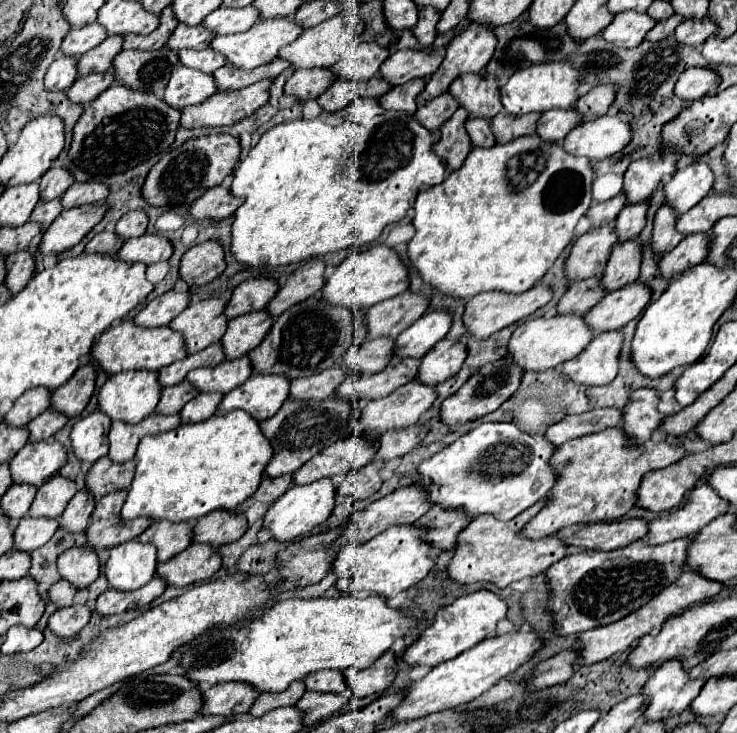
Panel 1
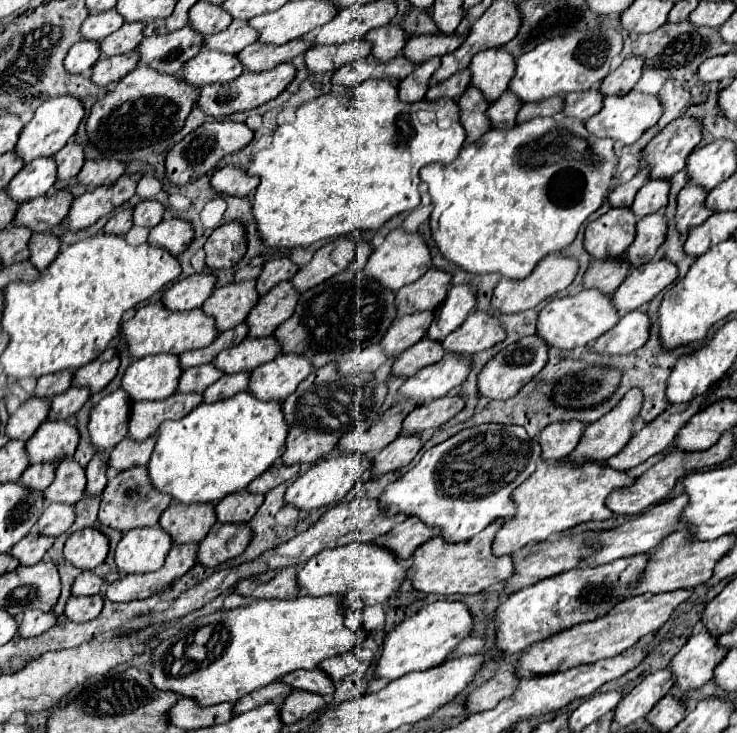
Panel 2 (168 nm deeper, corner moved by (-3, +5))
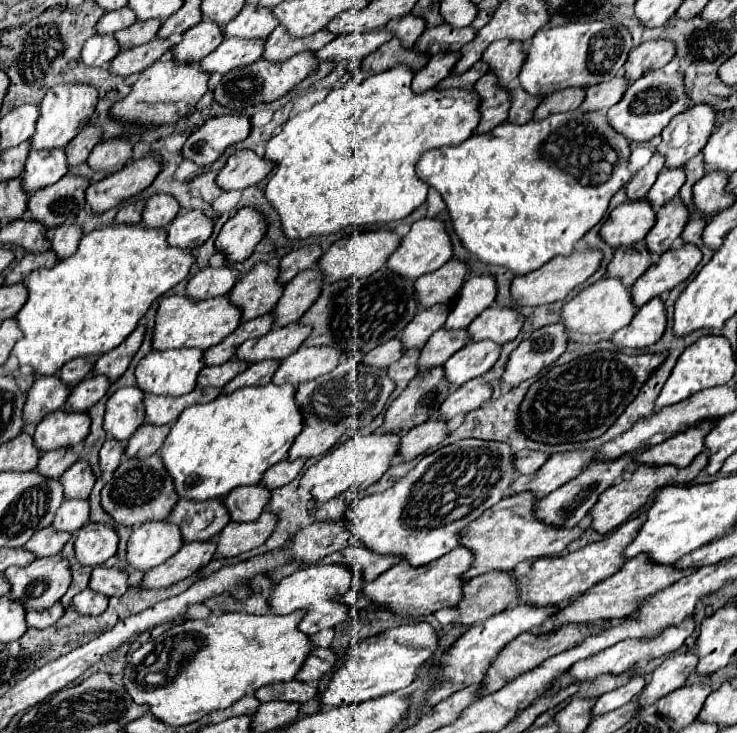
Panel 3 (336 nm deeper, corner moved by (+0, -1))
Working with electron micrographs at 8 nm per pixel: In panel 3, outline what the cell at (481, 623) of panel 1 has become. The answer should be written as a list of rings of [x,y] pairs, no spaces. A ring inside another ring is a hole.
[[[427,621],[401,625],[359,641],[347,653],[343,665],[335,669],[335,675],[329,681],[327,691],[321,695],[323,705],[331,707],[331,705],[345,705],[345,703],[347,705],[361,703],[409,687],[415,679],[415,673],[421,669],[421,665],[435,655],[437,645],[439,645],[437,631]]]

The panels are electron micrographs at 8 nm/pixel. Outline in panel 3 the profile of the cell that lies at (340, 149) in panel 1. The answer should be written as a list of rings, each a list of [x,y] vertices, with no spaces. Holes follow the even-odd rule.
[[[395,65],[361,83],[349,81],[333,89],[311,109],[289,119],[281,131],[269,139],[265,159],[273,163],[275,169],[267,181],[265,197],[277,211],[287,239],[331,235],[349,225],[385,225],[405,219],[425,203],[429,187],[415,175],[417,161],[427,151],[457,145],[473,135],[479,123],[479,97],[469,89],[431,89],[415,95],[411,91],[411,79],[413,73],[407,65]]]

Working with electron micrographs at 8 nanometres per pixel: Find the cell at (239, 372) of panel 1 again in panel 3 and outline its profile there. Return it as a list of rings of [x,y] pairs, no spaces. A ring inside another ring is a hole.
[[[297,323],[271,329],[265,337],[249,339],[243,345],[239,345],[233,359],[245,363],[259,363],[265,359],[281,361],[289,357],[289,353],[295,353],[301,347],[305,337],[309,337],[309,331],[311,329],[307,325],[297,325]]]

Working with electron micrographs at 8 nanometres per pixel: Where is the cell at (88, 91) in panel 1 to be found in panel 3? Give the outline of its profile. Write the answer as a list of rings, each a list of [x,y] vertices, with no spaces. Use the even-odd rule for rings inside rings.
[[[175,37],[169,39],[153,39],[145,45],[139,45],[135,49],[127,49],[127,51],[119,51],[117,57],[111,61],[109,71],[117,73],[121,77],[129,77],[133,73],[139,73],[143,69],[147,69],[151,63],[155,63],[161,55],[165,55],[171,47],[175,45]]]

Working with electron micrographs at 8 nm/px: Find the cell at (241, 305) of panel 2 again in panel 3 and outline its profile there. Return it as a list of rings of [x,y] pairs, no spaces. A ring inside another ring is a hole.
[[[259,263],[231,289],[227,297],[241,311],[241,323],[265,315],[275,307],[283,293],[283,285],[277,283],[277,273],[275,267]]]

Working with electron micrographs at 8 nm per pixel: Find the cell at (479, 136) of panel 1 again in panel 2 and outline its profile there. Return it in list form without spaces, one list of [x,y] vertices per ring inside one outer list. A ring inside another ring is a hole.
[[[508,89],[500,99],[496,99],[488,109],[488,119],[492,119],[494,127],[512,129],[516,125],[516,113],[522,107],[522,101]]]

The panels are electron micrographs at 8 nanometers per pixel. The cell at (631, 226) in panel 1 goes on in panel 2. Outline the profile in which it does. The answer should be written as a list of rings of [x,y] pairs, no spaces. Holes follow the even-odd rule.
[[[648,179],[644,187],[638,191],[632,211],[636,217],[644,217],[648,213],[656,213],[662,207],[668,205],[668,193],[670,193],[670,181],[668,179]]]

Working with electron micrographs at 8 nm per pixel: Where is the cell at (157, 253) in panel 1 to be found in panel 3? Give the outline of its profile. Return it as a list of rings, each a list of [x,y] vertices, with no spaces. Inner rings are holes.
[[[181,211],[167,227],[167,243],[191,251],[203,245],[213,231],[213,223],[203,215],[203,211]]]

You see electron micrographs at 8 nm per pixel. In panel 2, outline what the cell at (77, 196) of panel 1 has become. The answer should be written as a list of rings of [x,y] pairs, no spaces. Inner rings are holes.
[[[86,159],[82,171],[78,173],[78,181],[86,183],[90,189],[114,183],[124,173],[124,167],[126,163],[118,159]]]

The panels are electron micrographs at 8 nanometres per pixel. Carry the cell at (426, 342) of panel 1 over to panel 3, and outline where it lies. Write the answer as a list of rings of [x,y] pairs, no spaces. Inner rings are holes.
[[[489,275],[469,277],[461,287],[443,329],[467,329],[469,323],[493,301],[495,301],[495,279]]]

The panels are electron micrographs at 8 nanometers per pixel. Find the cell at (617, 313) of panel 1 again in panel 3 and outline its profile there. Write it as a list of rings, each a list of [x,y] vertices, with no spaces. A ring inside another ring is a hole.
[[[681,245],[679,249],[665,251],[631,287],[633,305],[639,309],[653,297],[671,291],[693,273],[699,261],[701,251],[695,245]]]

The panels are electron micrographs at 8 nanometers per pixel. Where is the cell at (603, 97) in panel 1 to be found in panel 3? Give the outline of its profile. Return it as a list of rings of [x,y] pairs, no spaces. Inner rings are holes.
[[[647,41],[635,47],[629,53],[629,59],[625,63],[625,79],[629,83],[637,81],[641,73],[649,73],[653,69],[665,67],[673,59],[673,43],[671,41]]]

